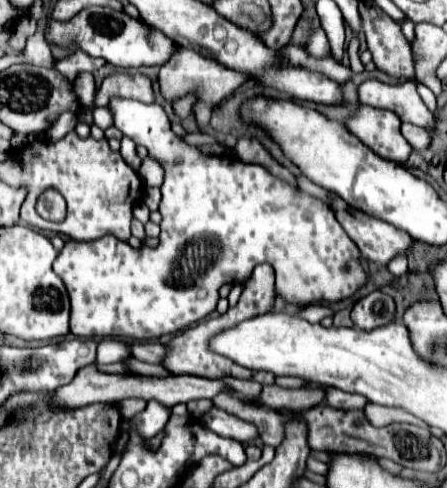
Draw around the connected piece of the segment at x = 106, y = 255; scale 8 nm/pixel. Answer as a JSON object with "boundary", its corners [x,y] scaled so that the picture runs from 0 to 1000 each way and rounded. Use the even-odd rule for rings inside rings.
{"boundary":[[[248,203],[244,219],[253,223],[257,236],[257,260],[284,277],[289,285],[298,285],[306,297],[320,297],[333,309],[333,322],[356,330],[356,338],[365,342],[365,379],[360,379],[360,420],[356,420],[356,436],[365,441],[360,453],[360,482],[356,482],[356,502],[351,506],[315,506],[315,510],[298,510],[289,498],[266,494],[253,482],[235,482],[217,494],[199,494],[199,498],[177,498],[177,494],[145,494],[145,506],[136,510],[136,518],[128,523],[123,539],[119,539],[119,555],[141,572],[150,600],[154,600],[154,617],[159,617],[159,682],[172,691],[266,691],[266,695],[302,695],[302,699],[333,699],[374,682],[391,682],[405,678],[409,670],[463,650],[468,641],[481,637],[485,617],[490,617],[490,588],[503,580],[521,580],[530,568],[530,555],[544,555],[544,580],[562,568],[570,543],[579,539],[606,539],[615,551],[615,600],[620,609],[633,609],[638,621],[664,621],[664,625],[696,625],[696,621],[758,621],[781,613],[785,605],[794,605],[817,580],[821,580],[821,564],[812,559],[812,543],[803,531],[803,510],[799,502],[790,502],[790,494],[781,490],[781,482],[763,469],[758,453],[745,445],[745,432],[736,428],[732,416],[723,416],[718,408],[705,408],[687,395],[664,391],[651,375],[611,363],[597,346],[588,346],[584,338],[570,334],[544,334],[539,326],[530,326],[526,318],[454,318],[441,301],[418,297],[405,281],[396,281],[383,268],[383,252],[374,232],[365,227],[360,215],[342,211],[315,211],[315,207],[298,207],[298,203]],[[405,527],[418,527],[423,535],[436,535],[427,527],[459,527],[459,539],[445,547],[423,547],[423,572],[414,568],[391,568],[391,539],[400,539]]]}

